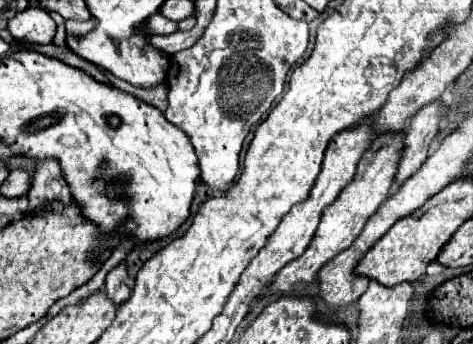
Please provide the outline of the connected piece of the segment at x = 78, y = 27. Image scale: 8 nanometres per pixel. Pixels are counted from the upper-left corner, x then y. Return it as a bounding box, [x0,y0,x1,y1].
[65,18,98,36]

